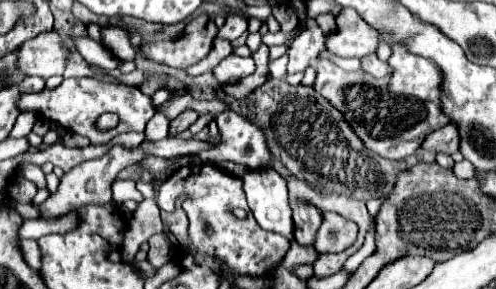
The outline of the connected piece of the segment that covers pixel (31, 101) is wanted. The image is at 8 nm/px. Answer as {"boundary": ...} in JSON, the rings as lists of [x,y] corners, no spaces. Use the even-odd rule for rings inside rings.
{"boundary":[[[69,78],[63,80],[55,90],[41,90],[37,94],[25,94],[21,100],[21,110],[33,110],[37,116],[59,122],[69,132],[87,136],[91,144],[107,144],[121,132],[143,132],[145,124],[153,118],[155,106],[151,96],[143,94],[135,86],[127,84],[113,84],[113,82],[103,82],[97,78]],[[105,112],[115,112],[119,116],[119,126],[109,130],[109,132],[99,132],[95,128],[95,120],[105,114]]]}

